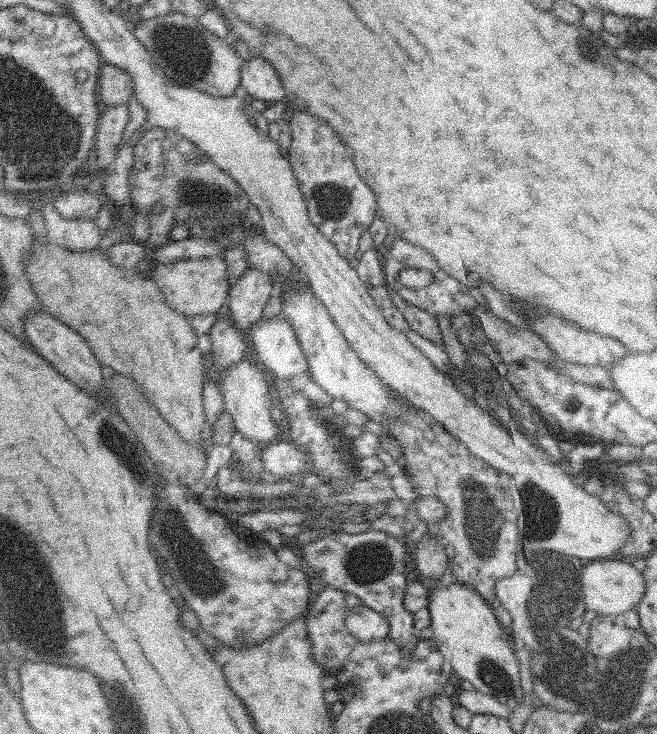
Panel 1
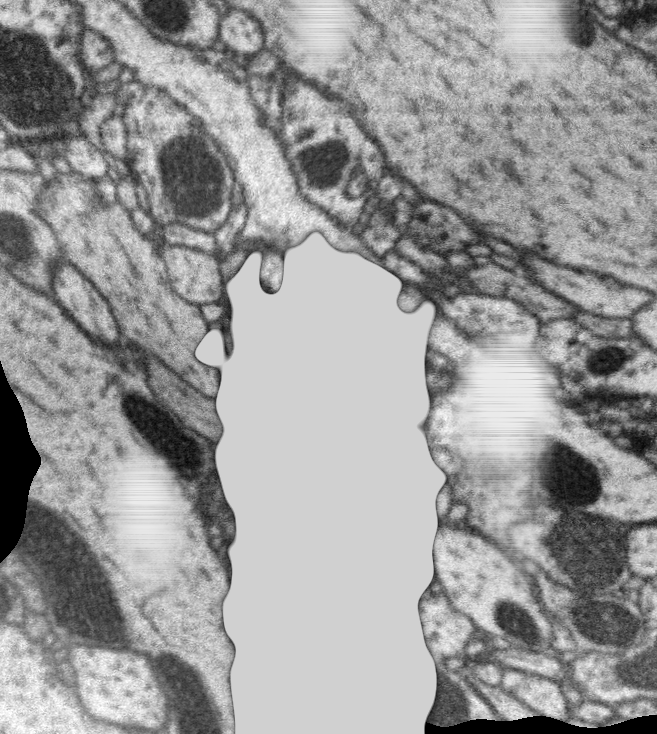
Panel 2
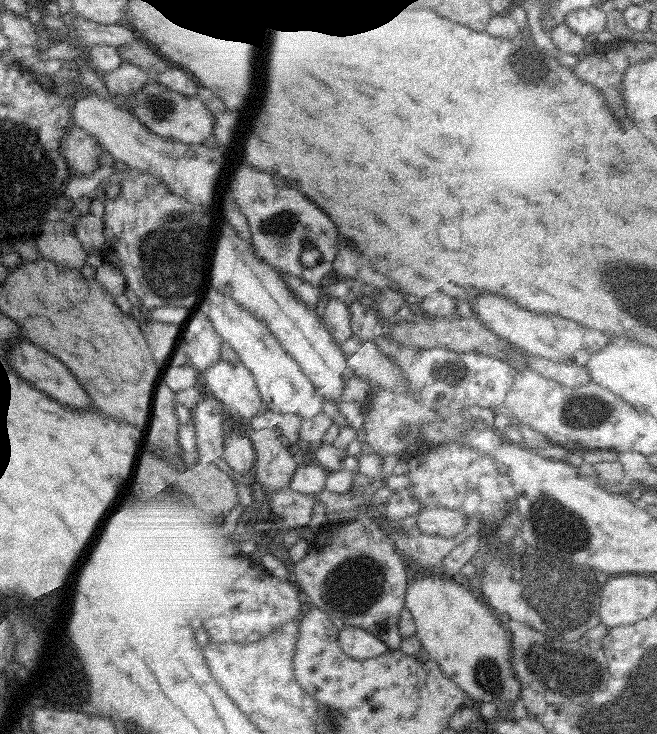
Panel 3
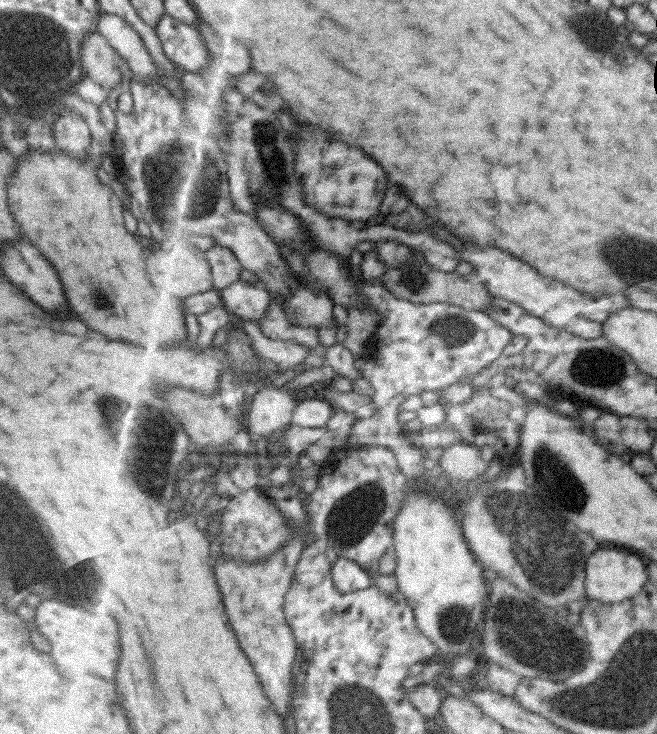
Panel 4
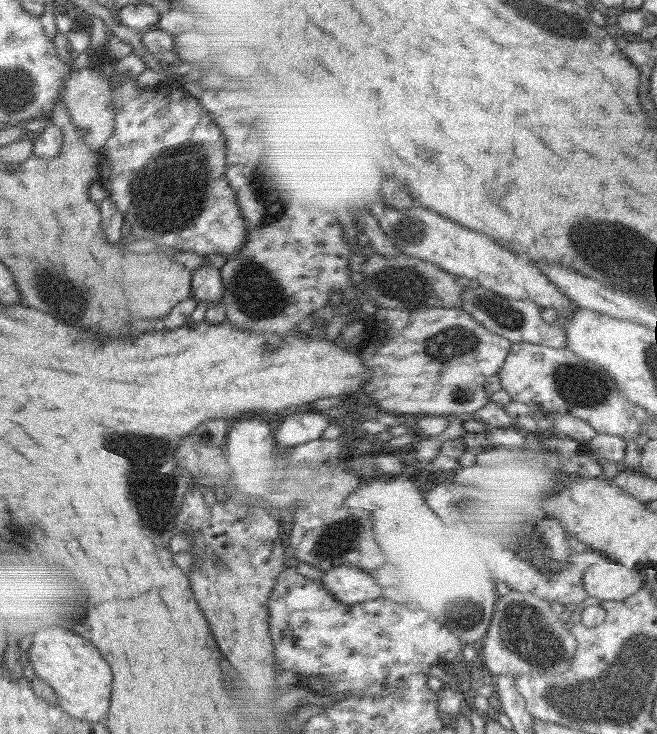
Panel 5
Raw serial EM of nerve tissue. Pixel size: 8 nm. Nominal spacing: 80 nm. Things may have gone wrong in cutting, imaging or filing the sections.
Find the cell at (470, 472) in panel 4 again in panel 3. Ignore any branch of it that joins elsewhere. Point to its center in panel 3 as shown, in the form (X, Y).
(433, 521)

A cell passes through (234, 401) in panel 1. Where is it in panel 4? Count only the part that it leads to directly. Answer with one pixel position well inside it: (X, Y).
(272, 409)

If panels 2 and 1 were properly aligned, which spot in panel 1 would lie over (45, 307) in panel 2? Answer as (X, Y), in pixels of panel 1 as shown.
(9, 337)

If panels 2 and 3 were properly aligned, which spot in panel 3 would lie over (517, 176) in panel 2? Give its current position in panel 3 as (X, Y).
(465, 243)

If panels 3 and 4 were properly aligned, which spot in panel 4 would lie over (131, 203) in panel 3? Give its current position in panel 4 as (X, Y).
(140, 124)

